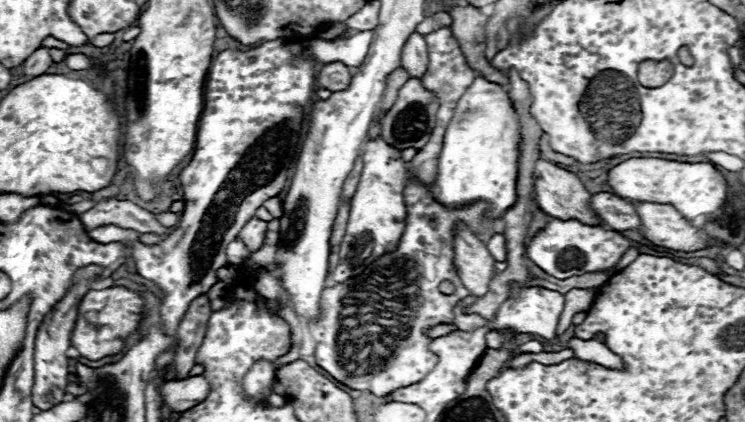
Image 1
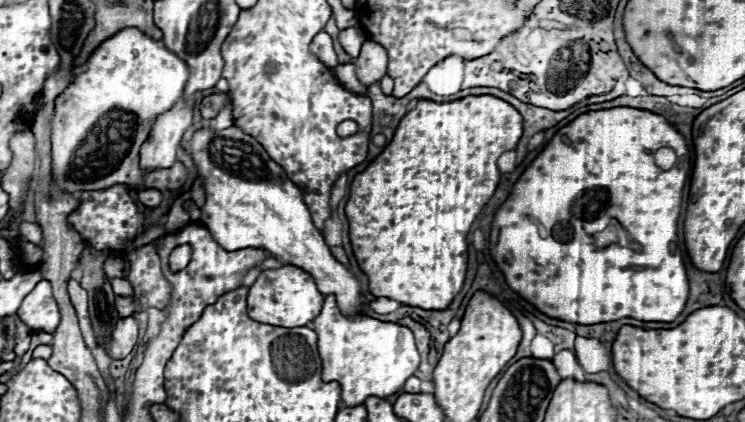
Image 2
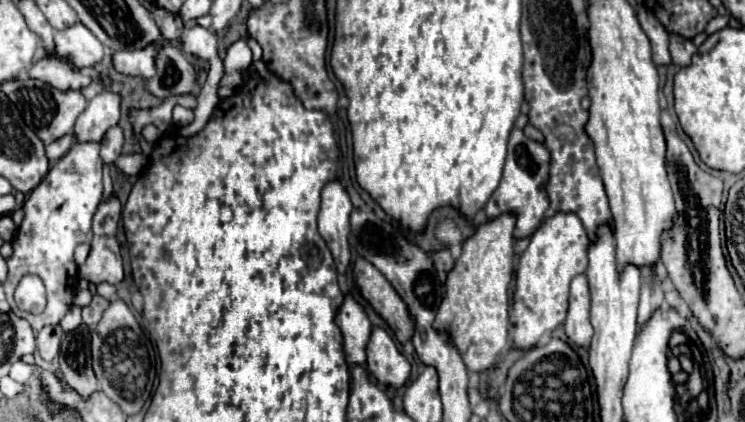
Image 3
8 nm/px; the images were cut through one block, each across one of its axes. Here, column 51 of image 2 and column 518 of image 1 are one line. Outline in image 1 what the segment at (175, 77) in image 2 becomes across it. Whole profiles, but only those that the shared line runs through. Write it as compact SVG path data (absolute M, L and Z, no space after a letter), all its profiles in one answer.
M480 76L474 78L474 84L462 94L454 108L454 116L446 128L442 152L438 156L438 170L434 182L436 200L444 206L468 206L478 200L488 204L486 218L496 220L516 202L516 178L518 178L518 116L512 110L512 102L500 84L490 84Z

